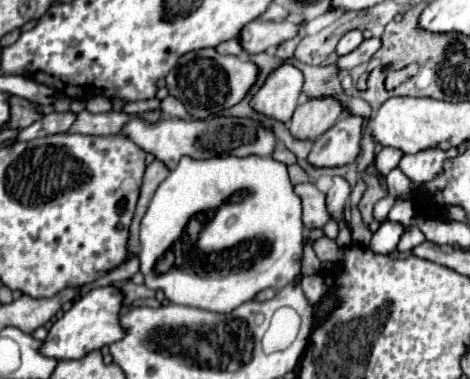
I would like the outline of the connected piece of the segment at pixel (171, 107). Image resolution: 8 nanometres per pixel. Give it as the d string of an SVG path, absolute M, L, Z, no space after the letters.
M166 96L162 102L160 102L160 110L168 116L168 118L186 118L188 112L184 108L184 104L172 96Z

